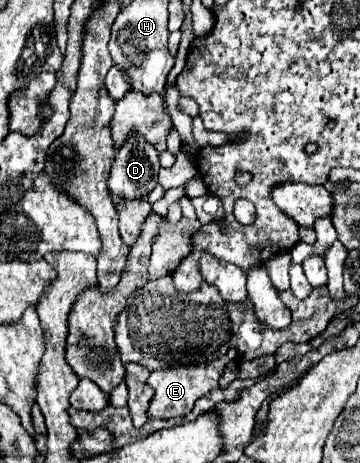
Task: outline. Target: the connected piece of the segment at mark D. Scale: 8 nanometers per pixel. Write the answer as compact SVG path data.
M131 132L121 148L117 148L113 166L109 170L109 188L113 200L123 196L139 198L147 196L157 186L159 152L139 132Z

